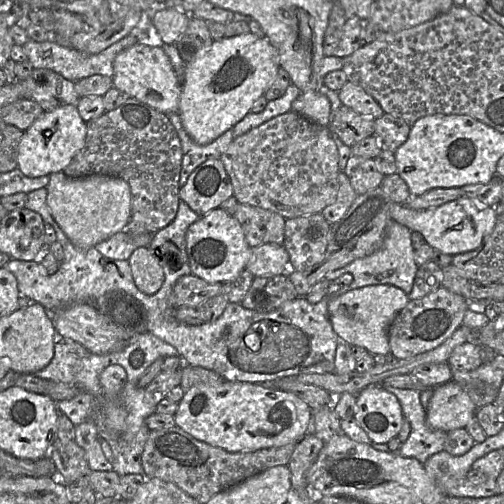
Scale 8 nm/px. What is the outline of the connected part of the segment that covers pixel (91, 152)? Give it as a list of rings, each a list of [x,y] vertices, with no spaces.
[[[133,97],[112,111],[86,123],[83,148],[64,173],[70,178],[110,175],[125,180],[132,194],[131,220],[141,223],[150,234],[169,225],[176,217],[182,148],[176,130],[166,114]]]

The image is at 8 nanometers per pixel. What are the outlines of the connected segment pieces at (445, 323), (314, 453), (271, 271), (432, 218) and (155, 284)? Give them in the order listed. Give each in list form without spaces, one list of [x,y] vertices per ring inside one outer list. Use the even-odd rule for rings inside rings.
[[[439,287],[424,297],[410,299],[389,327],[391,355],[396,359],[407,359],[439,347],[462,325],[467,309],[466,299],[461,294],[444,287]]]
[[[307,434],[297,443],[288,464],[294,490],[302,490],[308,486],[307,473],[324,445],[325,443],[313,434]]]
[[[267,243],[251,249],[246,269],[254,277],[289,276],[290,258],[284,245]]]
[[[460,197],[426,210],[415,210],[406,204],[392,203],[390,206],[392,222],[420,232],[432,248],[452,256],[479,248],[485,237],[493,231],[497,215],[496,208],[467,197]]]
[[[139,247],[130,256],[129,263],[137,288],[147,295],[158,292],[165,278],[160,257],[150,247]]]

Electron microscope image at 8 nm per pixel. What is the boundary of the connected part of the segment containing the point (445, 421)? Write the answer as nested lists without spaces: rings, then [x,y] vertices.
[[[452,380],[433,388],[426,409],[426,422],[430,428],[447,433],[465,428],[476,410],[465,388]]]

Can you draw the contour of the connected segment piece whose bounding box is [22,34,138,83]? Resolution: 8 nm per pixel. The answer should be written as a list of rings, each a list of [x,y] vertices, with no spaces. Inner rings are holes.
[[[129,34],[98,54],[86,54],[70,46],[63,46],[57,43],[52,37],[44,42],[35,42],[30,39],[22,48],[28,57],[28,62],[34,69],[49,69],[60,74],[65,79],[76,83],[92,75],[104,75],[113,78],[113,63],[115,57],[137,42],[137,38]]]

